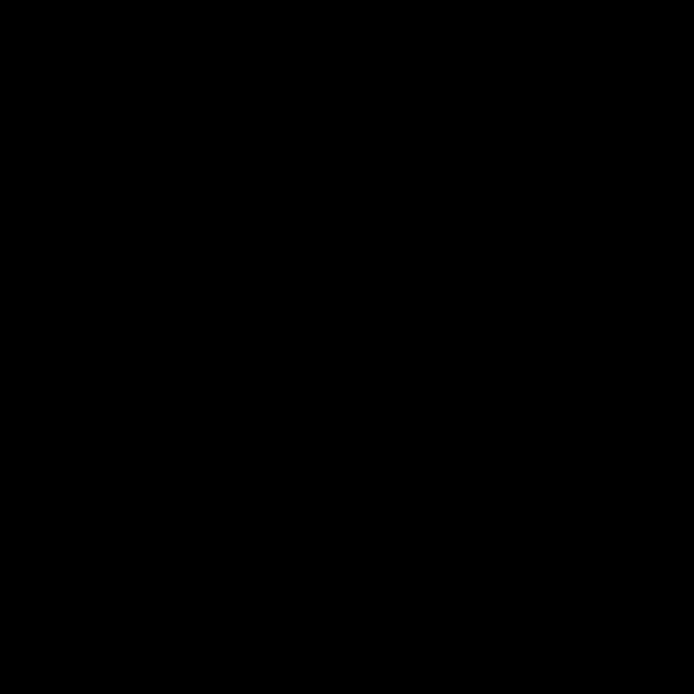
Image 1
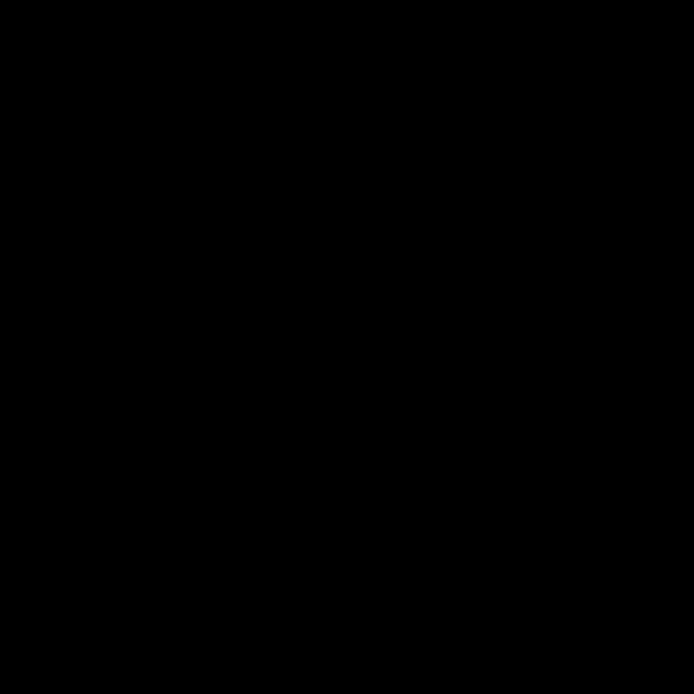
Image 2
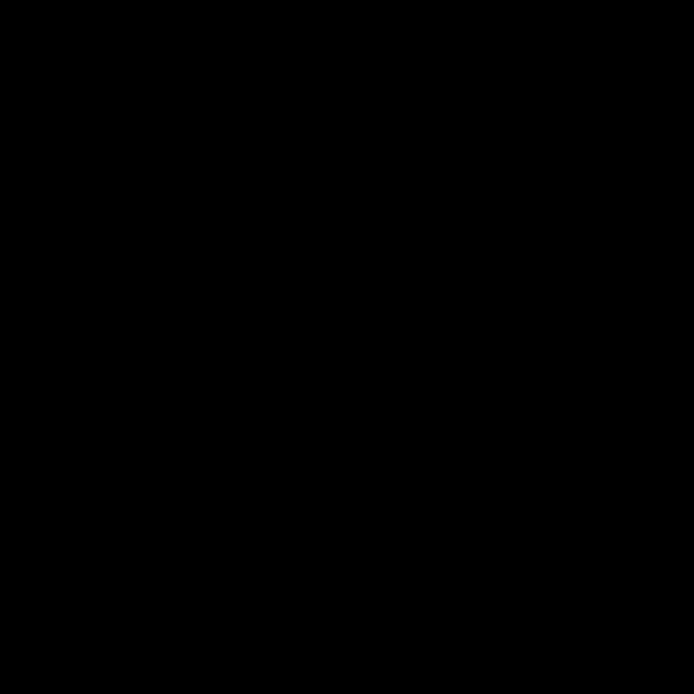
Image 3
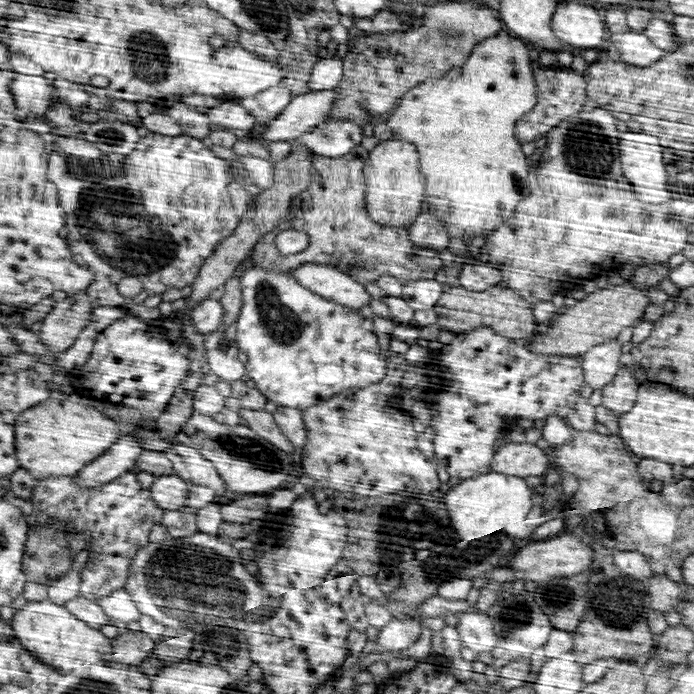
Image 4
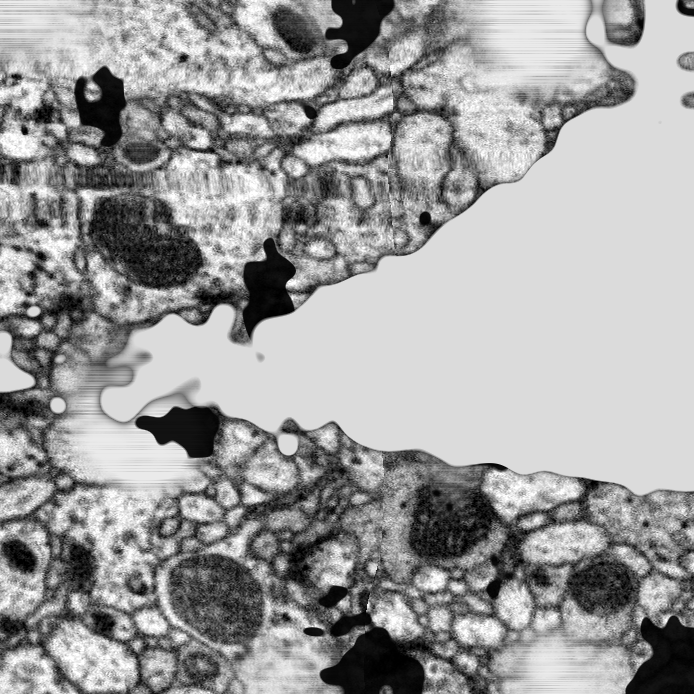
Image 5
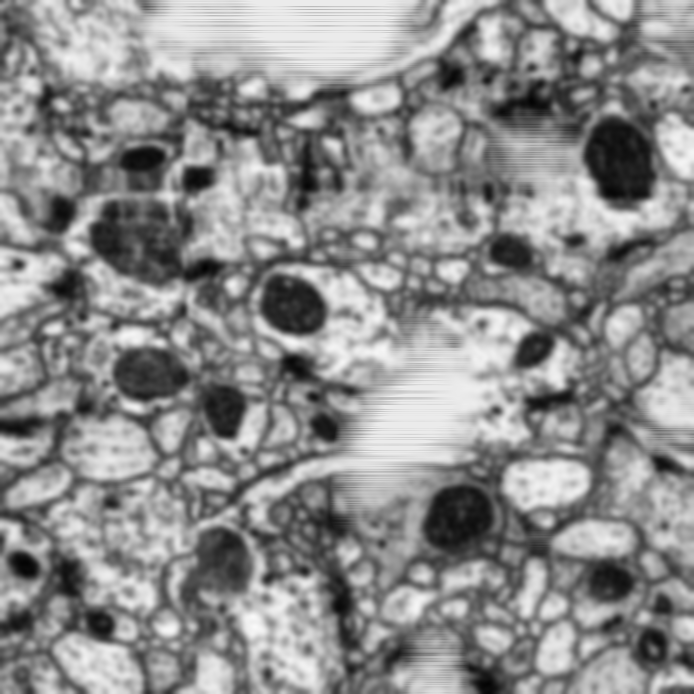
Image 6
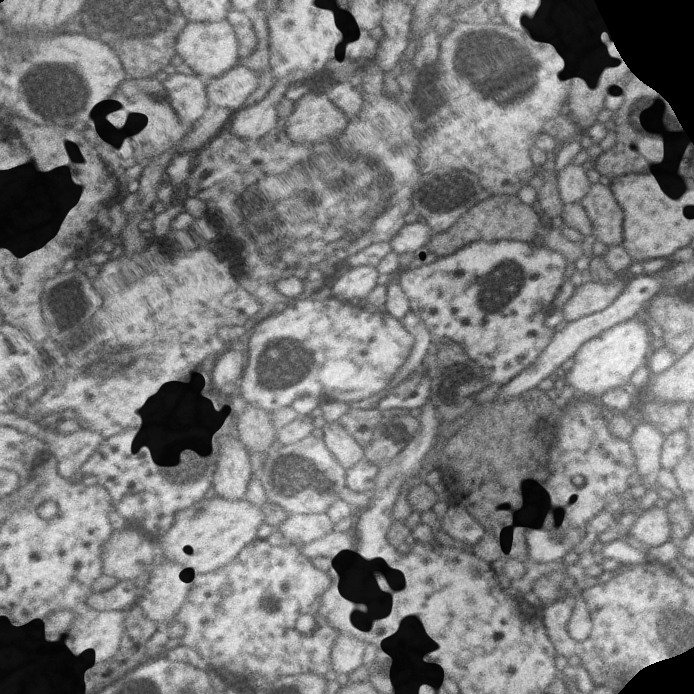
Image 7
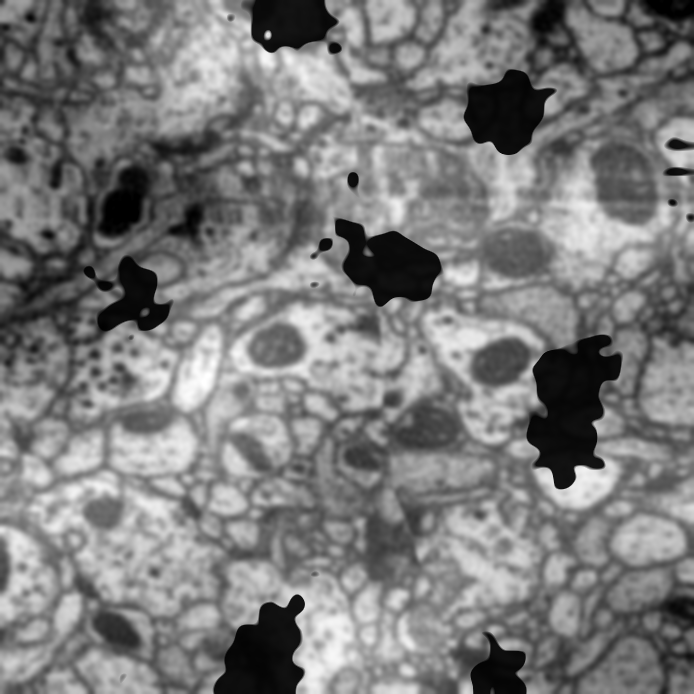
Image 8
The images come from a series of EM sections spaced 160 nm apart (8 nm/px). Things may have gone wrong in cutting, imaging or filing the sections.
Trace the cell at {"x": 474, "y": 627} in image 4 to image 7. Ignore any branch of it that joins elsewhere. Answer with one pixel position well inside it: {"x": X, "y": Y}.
{"x": 654, "y": 526}

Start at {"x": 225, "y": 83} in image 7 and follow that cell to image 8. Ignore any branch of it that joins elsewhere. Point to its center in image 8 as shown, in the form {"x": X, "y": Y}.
{"x": 408, "y": 55}

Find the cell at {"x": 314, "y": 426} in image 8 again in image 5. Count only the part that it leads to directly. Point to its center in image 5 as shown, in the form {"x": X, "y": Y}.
{"x": 273, "y": 469}

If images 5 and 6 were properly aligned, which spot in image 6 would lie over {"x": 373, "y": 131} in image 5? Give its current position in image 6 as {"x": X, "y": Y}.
{"x": 373, "y": 97}

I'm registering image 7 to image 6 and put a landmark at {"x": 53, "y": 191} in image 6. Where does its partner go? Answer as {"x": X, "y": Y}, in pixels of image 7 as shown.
{"x": 7, "y": 360}

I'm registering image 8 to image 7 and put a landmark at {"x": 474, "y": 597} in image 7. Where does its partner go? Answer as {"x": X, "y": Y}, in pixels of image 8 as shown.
{"x": 322, "y": 642}

